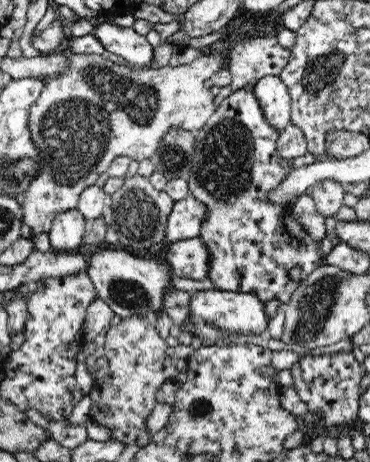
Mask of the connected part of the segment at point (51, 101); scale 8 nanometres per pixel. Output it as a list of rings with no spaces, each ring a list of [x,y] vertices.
[[[68,53],[68,56],[71,59],[71,70],[67,74],[45,80],[28,118],[30,133],[41,154],[43,169],[27,187],[22,204],[23,222],[31,231],[29,241],[33,241],[33,244],[38,234],[49,232],[58,214],[76,208],[83,190],[96,184],[99,175],[109,169],[115,158],[123,156],[139,162],[151,159],[169,130],[201,130],[216,110],[213,104],[215,91],[205,88],[205,80],[229,64],[228,56],[201,55],[191,64],[134,69],[112,62],[107,55]]]

